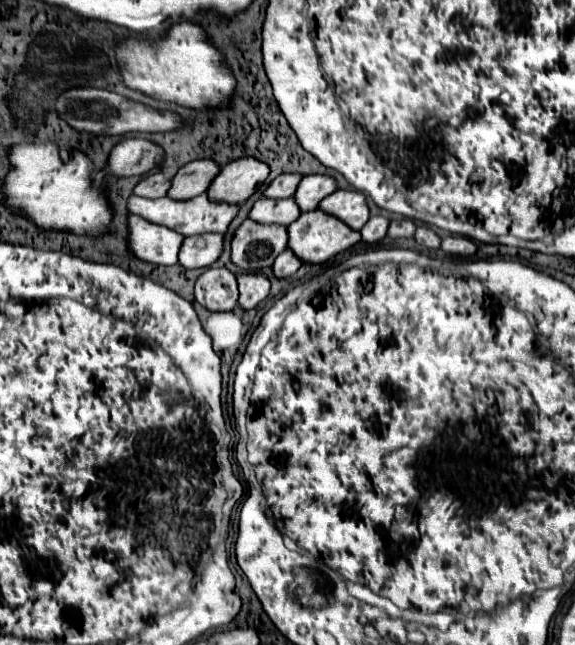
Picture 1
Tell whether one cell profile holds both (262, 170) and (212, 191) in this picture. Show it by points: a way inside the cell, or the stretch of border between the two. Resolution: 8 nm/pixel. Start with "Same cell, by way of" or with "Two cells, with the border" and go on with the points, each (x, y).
Same cell, by way of (236, 183)

